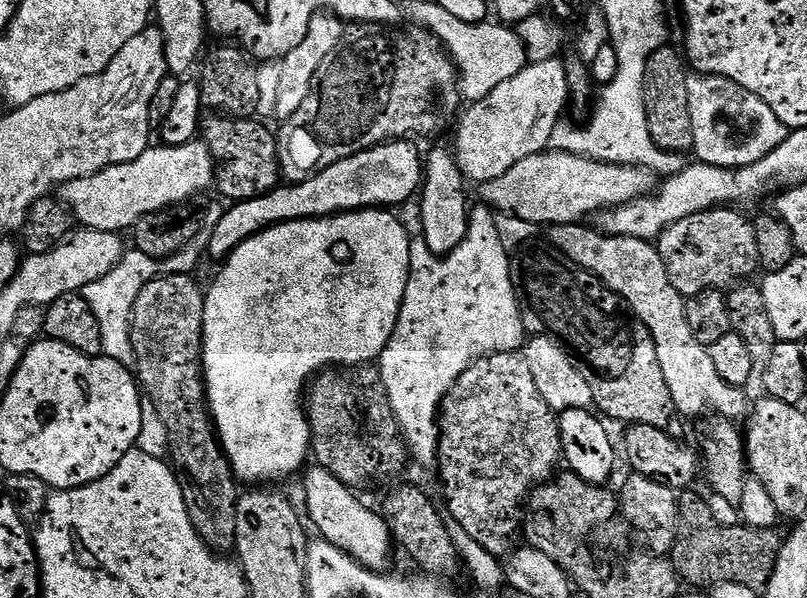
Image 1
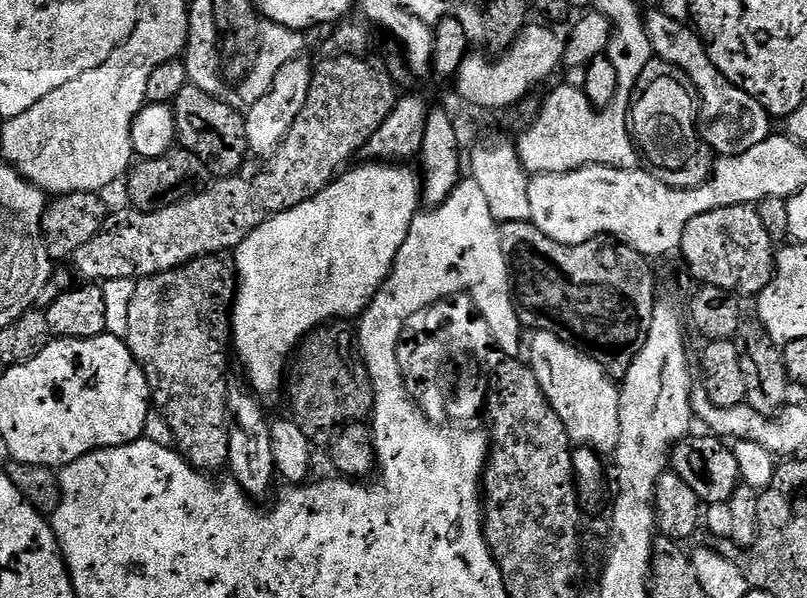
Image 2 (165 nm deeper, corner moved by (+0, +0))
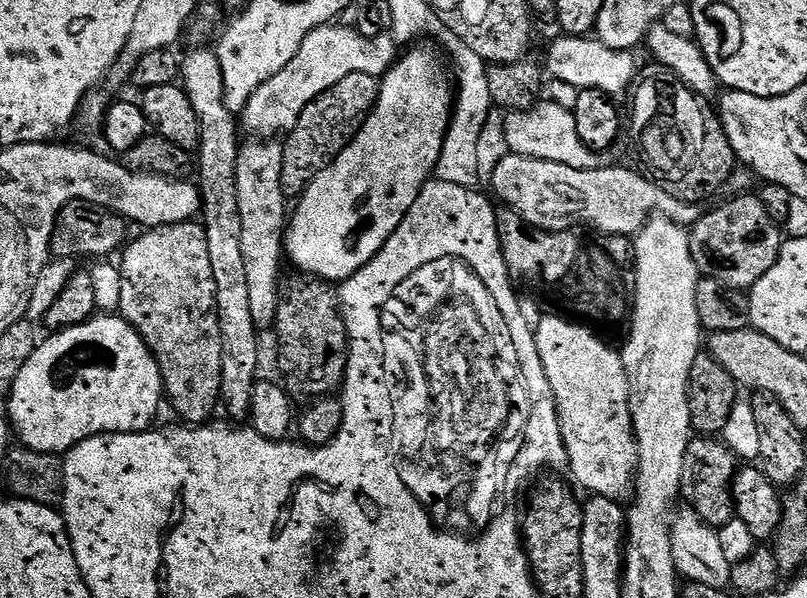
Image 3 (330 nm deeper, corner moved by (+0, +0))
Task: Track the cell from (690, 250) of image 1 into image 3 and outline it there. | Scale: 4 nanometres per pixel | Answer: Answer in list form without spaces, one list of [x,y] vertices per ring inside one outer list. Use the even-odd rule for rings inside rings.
[[[736,194],[731,198],[733,200],[718,205],[713,212],[705,211],[691,225],[688,237],[690,254],[701,277],[717,280],[727,288],[751,290],[758,278],[762,278],[762,274],[774,266],[780,253],[782,232],[777,221],[766,212],[759,195]]]

